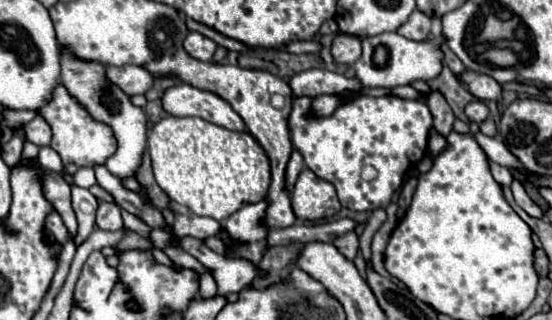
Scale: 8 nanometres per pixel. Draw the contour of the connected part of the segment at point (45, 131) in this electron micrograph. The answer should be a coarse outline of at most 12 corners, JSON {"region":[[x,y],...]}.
{"region":[[42,117],[24,127],[26,139],[38,147],[50,145],[52,131]]}

